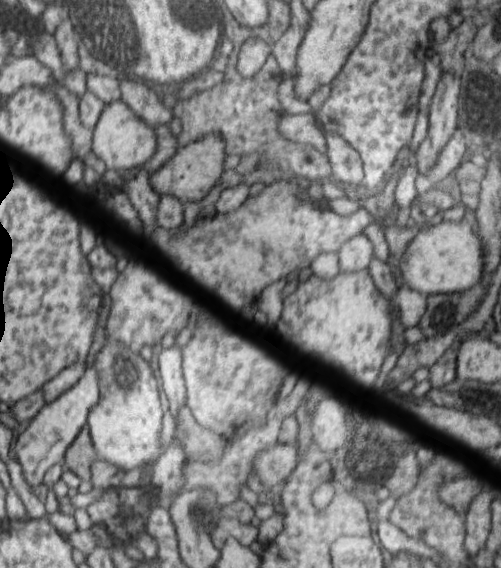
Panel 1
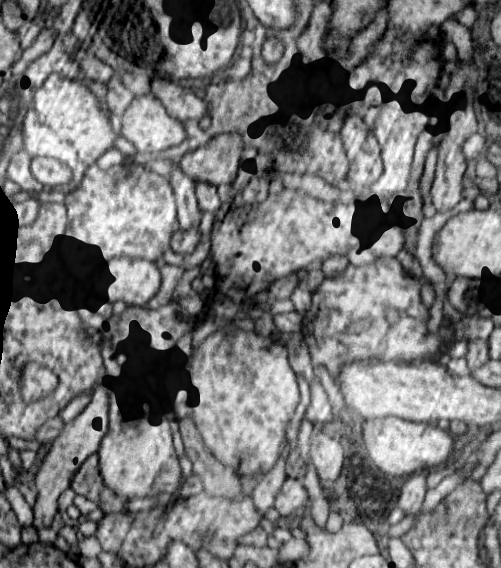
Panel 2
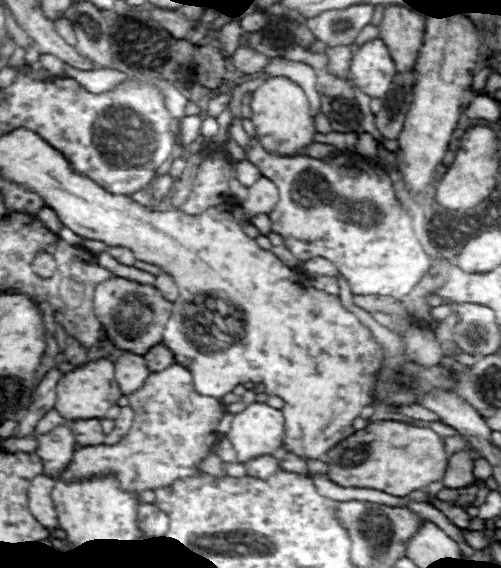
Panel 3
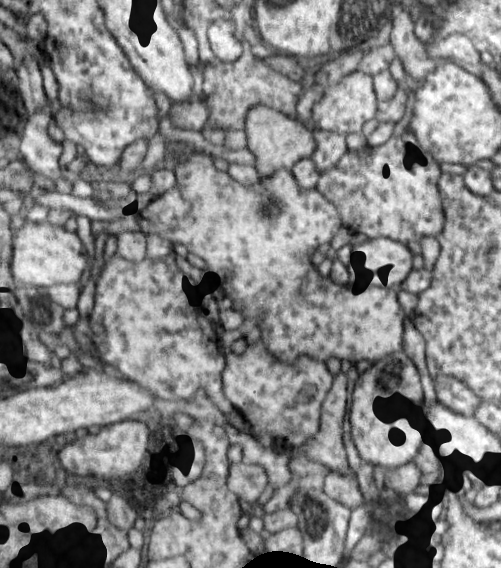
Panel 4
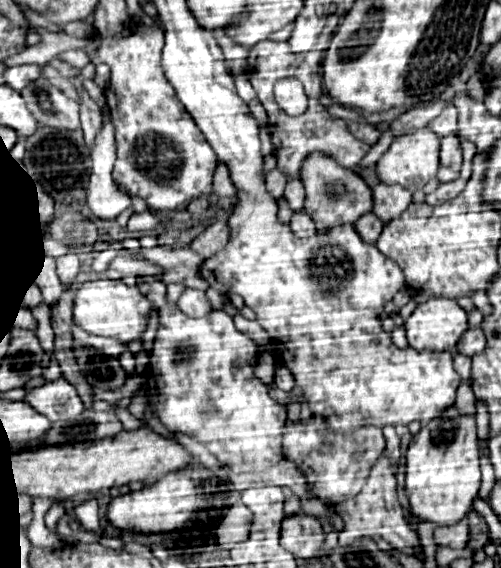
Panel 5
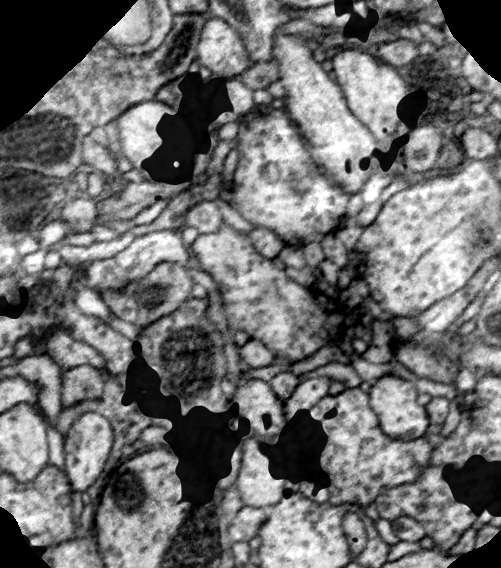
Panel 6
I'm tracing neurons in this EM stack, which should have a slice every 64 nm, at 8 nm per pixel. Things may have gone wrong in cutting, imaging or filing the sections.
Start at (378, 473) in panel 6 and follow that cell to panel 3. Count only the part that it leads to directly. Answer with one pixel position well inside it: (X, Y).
(173, 429)

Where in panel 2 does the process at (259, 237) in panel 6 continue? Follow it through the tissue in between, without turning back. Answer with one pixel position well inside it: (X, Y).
(333, 268)

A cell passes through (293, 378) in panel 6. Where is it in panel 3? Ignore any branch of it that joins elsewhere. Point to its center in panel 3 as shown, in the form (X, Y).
(158, 359)

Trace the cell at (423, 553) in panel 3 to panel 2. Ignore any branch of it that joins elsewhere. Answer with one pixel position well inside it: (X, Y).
(80, 439)

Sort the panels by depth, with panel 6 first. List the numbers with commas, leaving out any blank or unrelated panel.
6, 2, 1, 4, 5, 3

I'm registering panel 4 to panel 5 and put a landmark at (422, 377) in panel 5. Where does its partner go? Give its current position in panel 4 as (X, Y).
(365, 314)

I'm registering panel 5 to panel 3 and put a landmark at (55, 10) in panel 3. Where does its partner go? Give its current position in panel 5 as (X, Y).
(39, 75)

